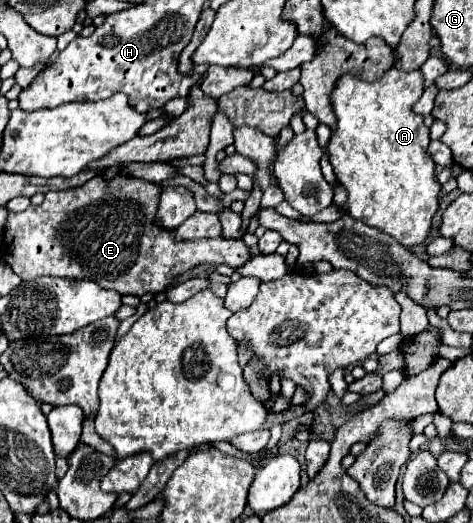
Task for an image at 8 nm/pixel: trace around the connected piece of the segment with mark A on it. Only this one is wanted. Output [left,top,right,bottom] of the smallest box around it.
[326,65,440,247]

